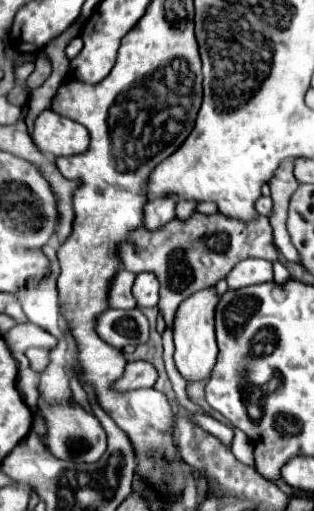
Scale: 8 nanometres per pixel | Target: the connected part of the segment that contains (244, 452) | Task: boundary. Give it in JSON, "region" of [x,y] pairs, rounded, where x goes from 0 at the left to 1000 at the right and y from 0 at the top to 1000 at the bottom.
{"region":[[[748,841],[748,861],[742,861],[742,873],[736,873],[736,885],[787,912],[806,912],[806,865],[768,845],[768,841]]]}

